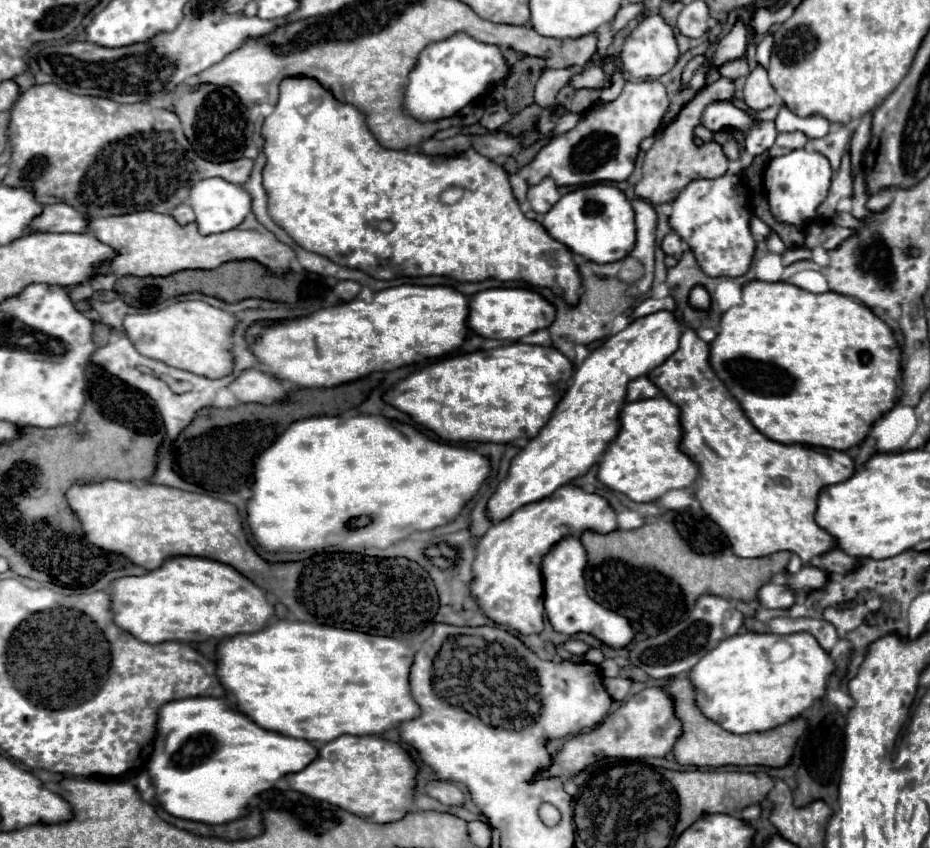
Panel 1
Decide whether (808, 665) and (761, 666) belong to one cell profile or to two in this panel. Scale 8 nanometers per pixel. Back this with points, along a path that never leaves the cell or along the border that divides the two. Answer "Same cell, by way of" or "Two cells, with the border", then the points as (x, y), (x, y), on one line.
Same cell, by way of (790, 673), (767, 683)

